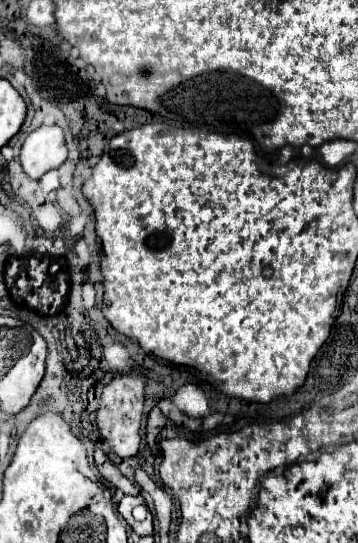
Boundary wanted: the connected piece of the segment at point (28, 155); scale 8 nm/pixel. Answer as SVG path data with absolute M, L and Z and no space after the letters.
M39 126L21 146L21 166L25 174L39 180L45 172L59 168L67 160L67 146L59 126Z

